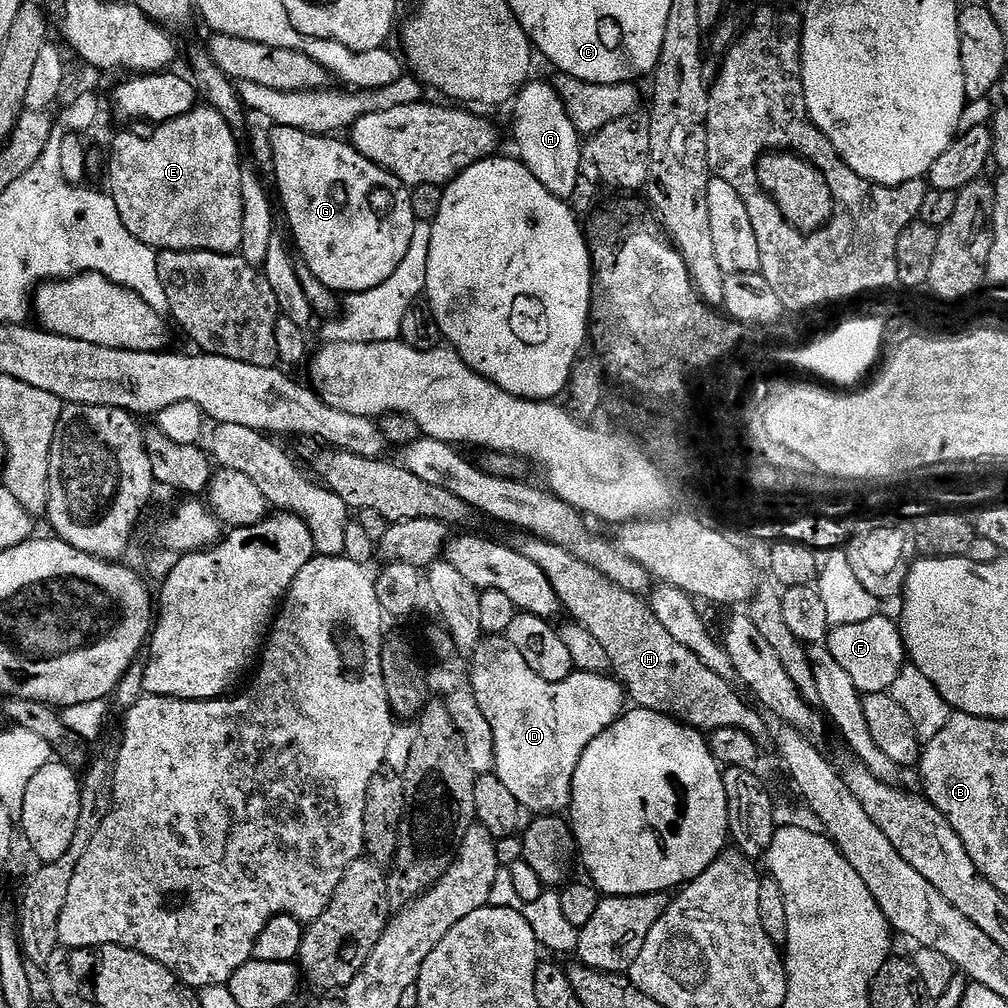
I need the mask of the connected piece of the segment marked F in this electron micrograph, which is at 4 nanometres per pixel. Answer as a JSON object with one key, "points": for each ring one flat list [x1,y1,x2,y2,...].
{"points":[[878,614,866,622,833,627,826,637,826,647,834,658,838,658,842,670,850,674,850,679,861,694,888,692,906,663,900,625,895,619,887,620,884,614]]}

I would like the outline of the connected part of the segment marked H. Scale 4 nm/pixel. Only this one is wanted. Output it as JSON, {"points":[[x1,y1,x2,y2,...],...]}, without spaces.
{"points":[[516,534,516,537,510,540,510,547,518,554,522,554,522,558,530,558,530,562,534,562,538,570,542,570,542,574,550,578,550,586,554,586,554,594,558,594,561,609,565,613,569,612,572,615,569,617,575,623,581,624,594,638,598,638,600,645,606,650,615,679,623,684,624,691,633,705,646,710,654,710,658,714,672,716,681,724,699,728,705,734,711,734,723,728,737,728,755,738,762,737,763,732,765,735,766,724,764,728,764,720,760,717,761,709,756,706,751,708,732,689,733,681,714,674,714,670,706,666,706,662,702,662,698,654,692,654,686,646,682,646,682,642,676,642,673,635,666,630,666,626,658,622,658,618,652,613,649,601,643,595,630,590,622,590,622,586,610,582,606,574,582,562,582,558,570,554,570,550,549,540,542,540,539,536]]}

